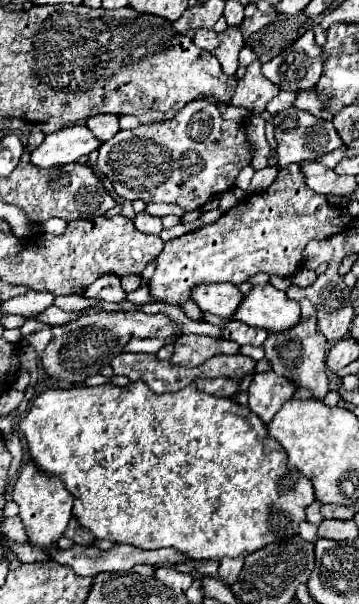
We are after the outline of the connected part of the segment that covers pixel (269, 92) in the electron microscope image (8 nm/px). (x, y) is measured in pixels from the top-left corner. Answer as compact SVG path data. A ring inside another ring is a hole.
M256 60L246 68L244 78L238 82L232 104L244 106L248 112L262 112L278 92L280 88L276 88L276 84L262 76L260 62Z

